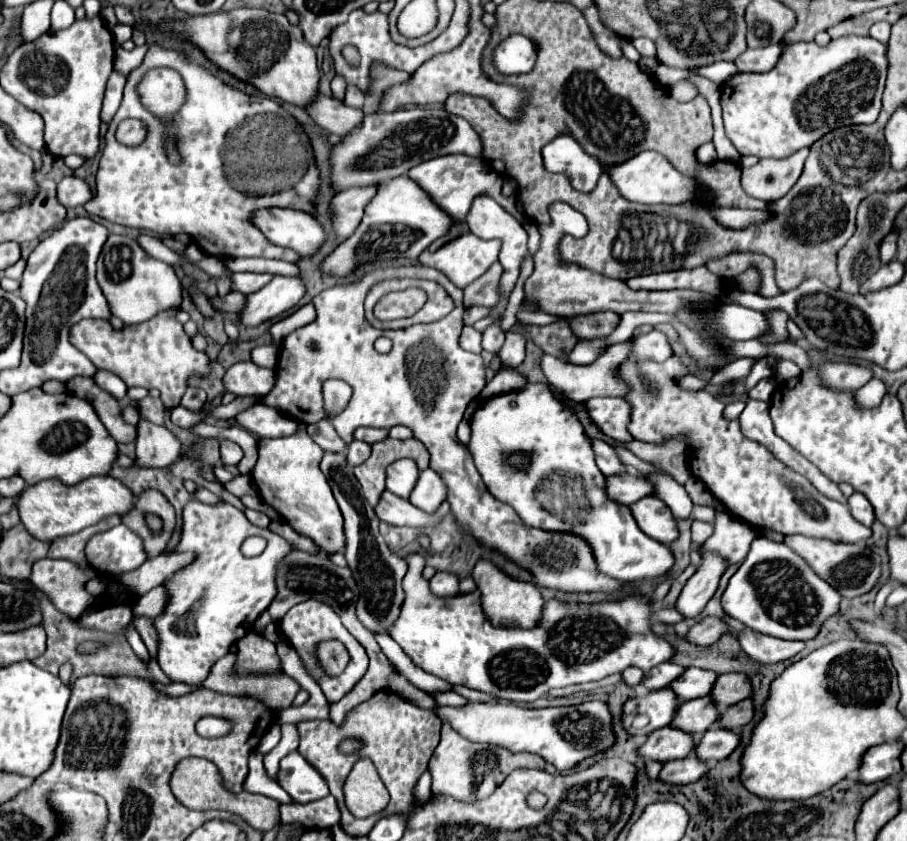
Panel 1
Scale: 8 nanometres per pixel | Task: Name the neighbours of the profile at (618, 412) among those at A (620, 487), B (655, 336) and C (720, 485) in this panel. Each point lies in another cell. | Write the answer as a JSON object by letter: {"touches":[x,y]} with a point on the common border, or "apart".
{"A":"apart","B":"apart","C":{"touches":[629,416]}}

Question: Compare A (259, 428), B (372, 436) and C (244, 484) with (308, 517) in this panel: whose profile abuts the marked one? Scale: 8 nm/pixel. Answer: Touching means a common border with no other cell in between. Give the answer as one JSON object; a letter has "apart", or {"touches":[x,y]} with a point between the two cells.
{"A":{"touches":[281,436]},"B":"apart","C":{"touches":[254,484]}}

